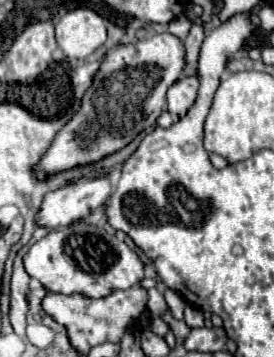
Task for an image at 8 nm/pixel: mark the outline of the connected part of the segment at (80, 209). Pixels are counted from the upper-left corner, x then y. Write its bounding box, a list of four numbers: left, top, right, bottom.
[34,177,110,229]

